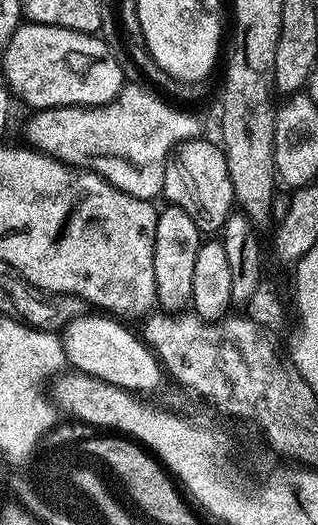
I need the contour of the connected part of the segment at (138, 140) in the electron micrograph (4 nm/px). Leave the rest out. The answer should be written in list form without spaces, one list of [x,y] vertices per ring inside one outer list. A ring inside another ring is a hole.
[[[126,84],[121,87],[120,94],[108,102],[105,106],[56,106],[50,110],[36,111],[33,118],[33,142],[32,145],[41,153],[49,155],[50,158],[58,158],[59,161],[65,163],[66,166],[75,166],[83,170],[92,170],[93,173],[98,174],[100,178],[106,178],[115,188],[119,188],[123,192],[127,192],[136,198],[147,198],[150,200],[156,199],[165,189],[165,164],[169,160],[169,155],[177,149],[183,142],[189,142],[191,139],[198,137],[202,133],[201,122],[193,114],[188,114],[185,110],[176,110],[173,106],[168,106],[164,102],[164,97],[156,98],[149,90],[144,90],[141,86],[132,86]]]

